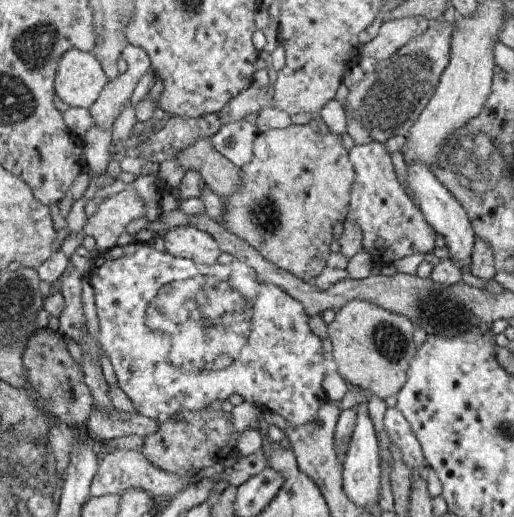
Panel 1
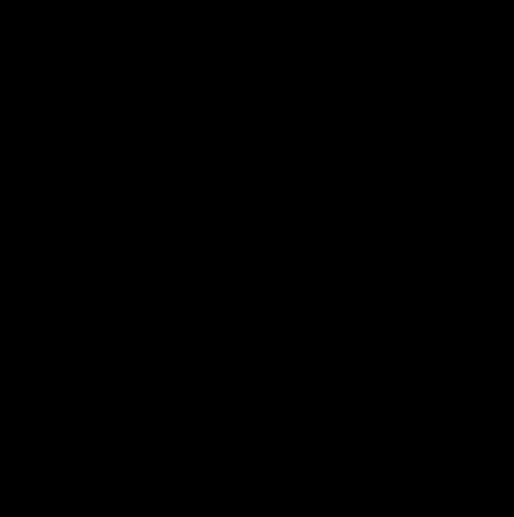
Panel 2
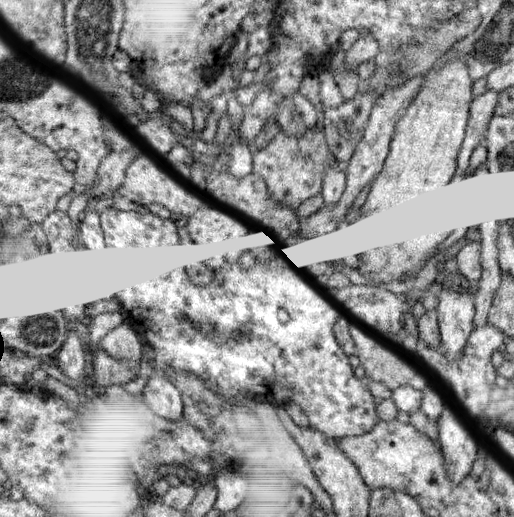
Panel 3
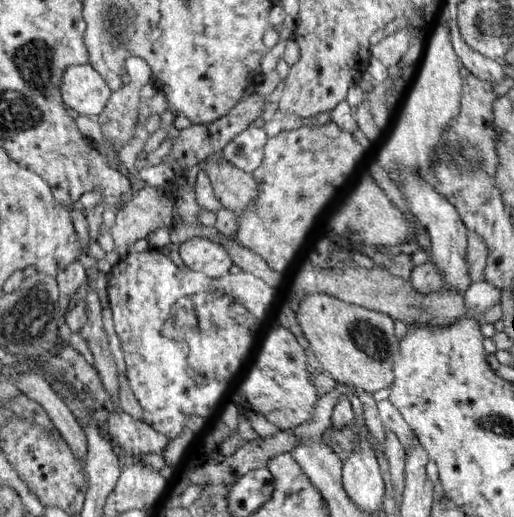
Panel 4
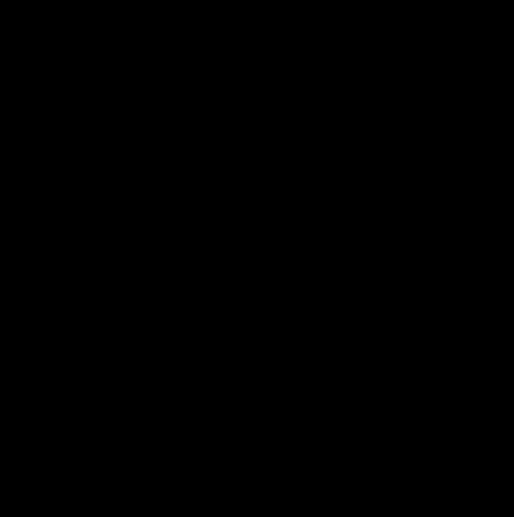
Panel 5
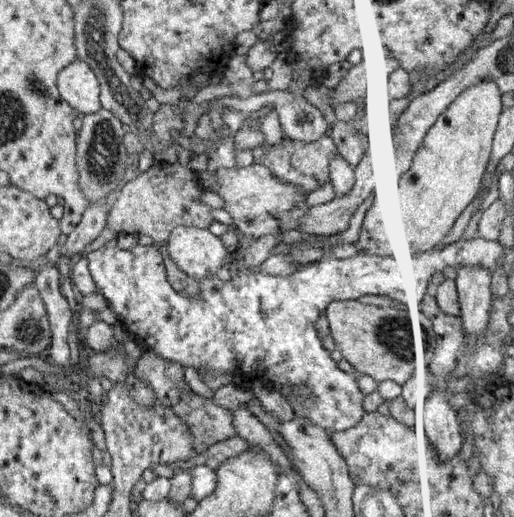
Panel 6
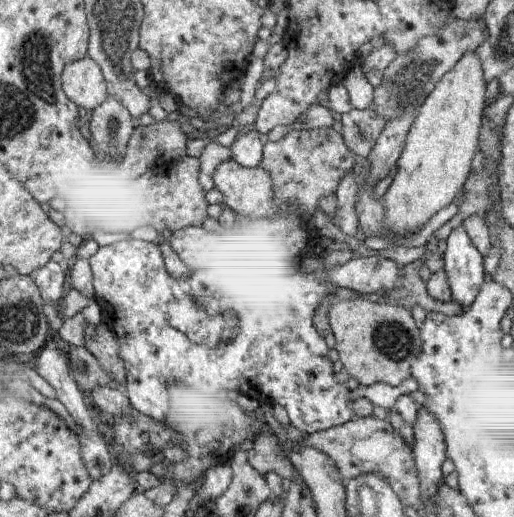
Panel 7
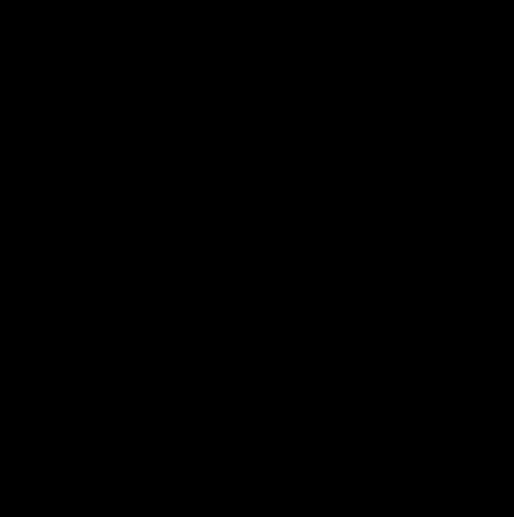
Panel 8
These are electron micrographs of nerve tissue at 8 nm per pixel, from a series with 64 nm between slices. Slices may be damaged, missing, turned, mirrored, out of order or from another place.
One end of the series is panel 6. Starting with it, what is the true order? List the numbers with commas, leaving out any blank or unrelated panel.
6, 3, 7, 4, 1

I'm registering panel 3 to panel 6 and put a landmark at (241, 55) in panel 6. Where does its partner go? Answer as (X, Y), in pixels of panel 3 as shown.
(240, 41)

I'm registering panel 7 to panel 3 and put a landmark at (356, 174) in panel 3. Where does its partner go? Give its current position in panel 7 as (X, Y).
(373, 173)

